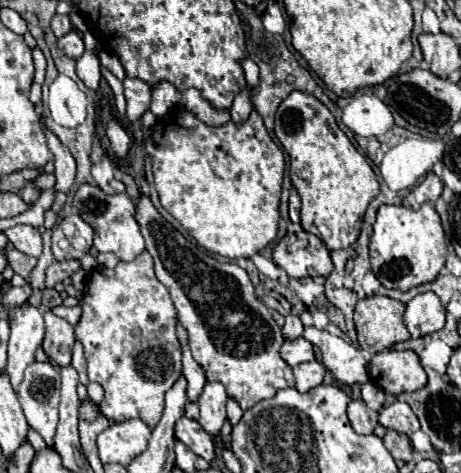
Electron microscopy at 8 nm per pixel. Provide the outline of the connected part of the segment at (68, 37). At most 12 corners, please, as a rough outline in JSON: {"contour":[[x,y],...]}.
{"contour":[[71,30],[57,46],[71,58],[83,54],[81,34]]}

